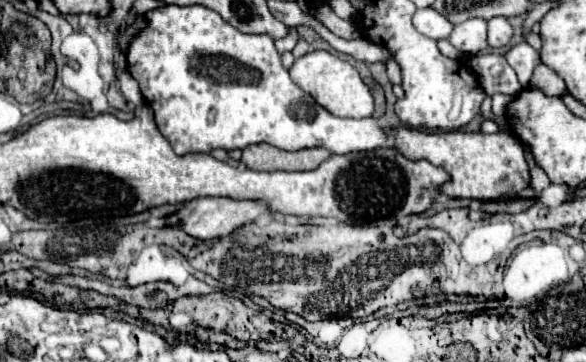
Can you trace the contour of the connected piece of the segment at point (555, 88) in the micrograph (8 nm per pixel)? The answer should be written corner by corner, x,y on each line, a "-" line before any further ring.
540,63
534,69
534,75
530,79
532,87
540,87
546,95
554,95
554,97
562,97
566,93
566,85
564,81
556,75
554,69
550,69
548,65

